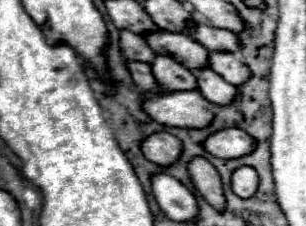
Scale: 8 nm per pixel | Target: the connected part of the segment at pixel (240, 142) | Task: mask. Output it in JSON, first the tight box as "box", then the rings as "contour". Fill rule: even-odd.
{"box":[204,127,254,159],"contour":[[[228,127],[228,129],[222,129],[214,135],[210,135],[204,141],[204,147],[214,157],[238,159],[238,157],[244,157],[246,153],[250,153],[250,149],[254,149],[254,141],[250,141],[250,135],[246,131]]]}

